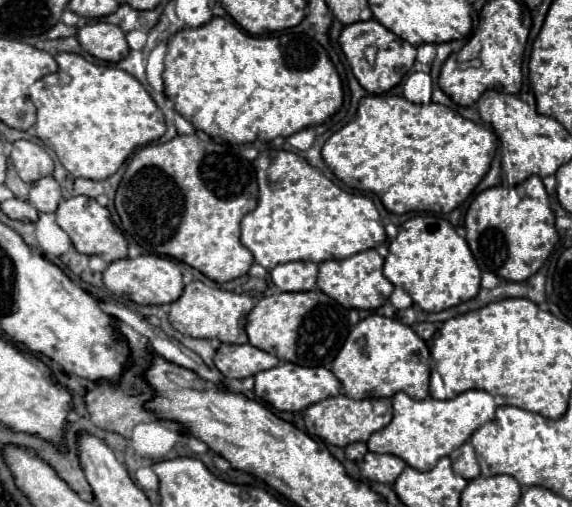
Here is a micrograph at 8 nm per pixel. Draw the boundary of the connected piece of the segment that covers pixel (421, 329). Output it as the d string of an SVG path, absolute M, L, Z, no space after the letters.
M417 323L417 325L413 325L413 329L425 341L431 341L435 337L435 331L437 331L437 327L433 323Z

